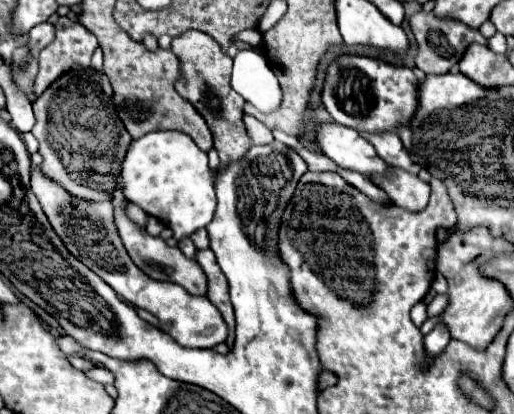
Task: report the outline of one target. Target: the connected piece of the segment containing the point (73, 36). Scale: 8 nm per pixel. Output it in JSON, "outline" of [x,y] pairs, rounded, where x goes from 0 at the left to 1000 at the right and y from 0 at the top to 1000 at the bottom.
{"outline":[[[119,39],[107,58],[107,97],[76,130],[76,174],[64,198],[64,227],[80,227],[107,188],[142,159],[173,159],[189,92],[154,53]]]}

